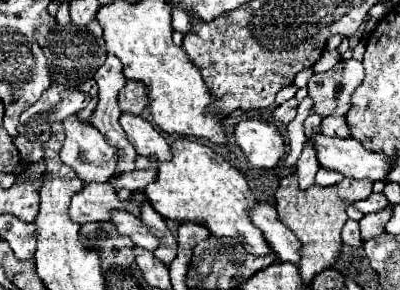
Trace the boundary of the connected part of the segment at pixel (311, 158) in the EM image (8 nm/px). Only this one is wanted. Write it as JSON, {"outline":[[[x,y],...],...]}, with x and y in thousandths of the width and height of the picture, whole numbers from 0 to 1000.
{"outline":[[[768,497],[768,510],[758,510],[758,531],[748,538],[738,586],[743,586],[743,607],[748,607],[748,648],[768,655],[783,634],[788,600],[798,586],[798,559],[788,545],[788,510],[778,510],[773,497]]]}

